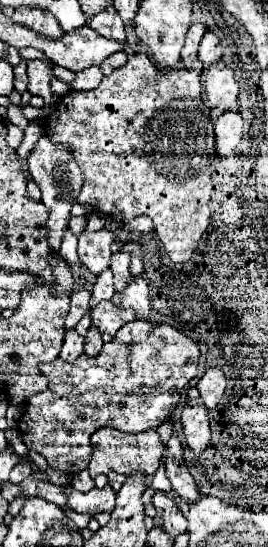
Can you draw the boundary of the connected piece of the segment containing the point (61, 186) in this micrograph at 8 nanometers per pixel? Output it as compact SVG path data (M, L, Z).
M42 136L28 160L30 166L30 176L32 180L40 186L42 190L42 202L48 206L50 216L46 222L46 230L48 230L48 244L52 250L60 248L62 242L62 234L68 228L68 218L70 218L70 208L76 202L78 194L80 194L80 186L82 186L82 172L76 166L76 162L70 156L70 150L66 146L56 146L52 144L46 136Z

